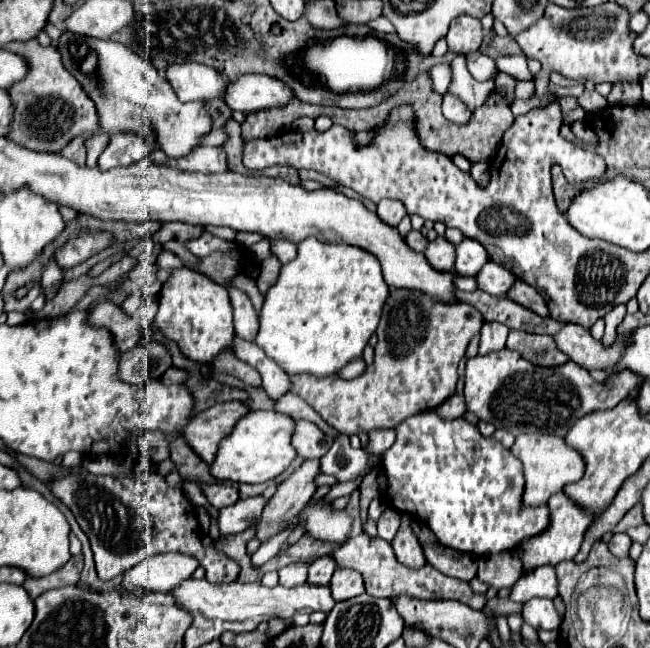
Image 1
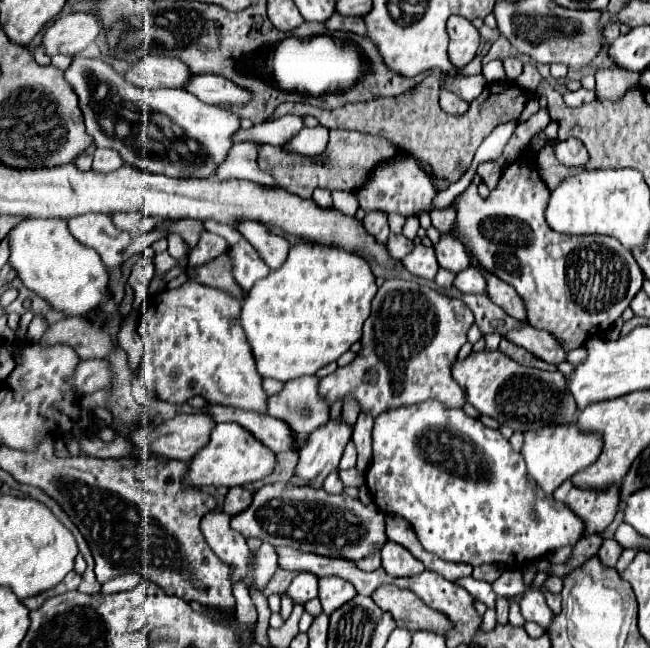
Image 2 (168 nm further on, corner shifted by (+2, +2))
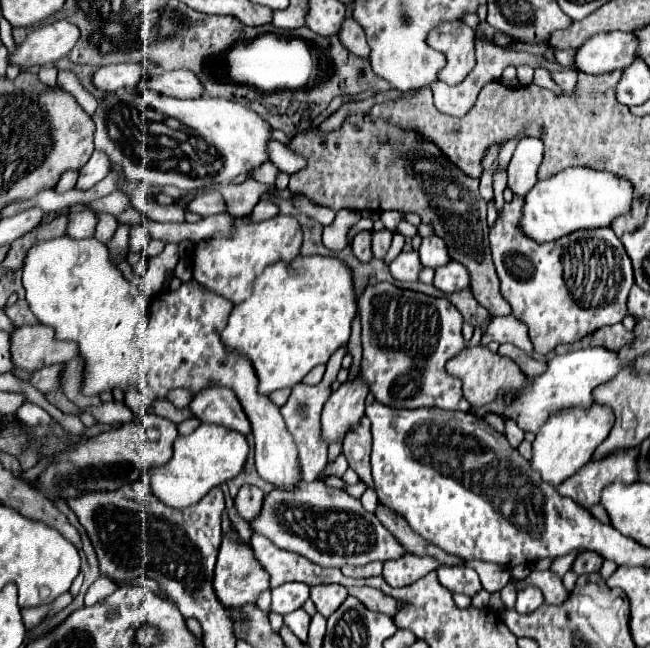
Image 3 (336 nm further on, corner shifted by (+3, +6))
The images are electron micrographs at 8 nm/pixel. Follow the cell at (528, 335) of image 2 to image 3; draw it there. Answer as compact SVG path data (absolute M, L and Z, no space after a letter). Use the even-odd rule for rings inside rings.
M496 316L490 320L488 328L482 334L480 344L488 346L490 342L498 342L498 344L514 344L516 348L524 350L526 354L532 354L532 346L530 346L530 336L526 326L522 326L514 316Z

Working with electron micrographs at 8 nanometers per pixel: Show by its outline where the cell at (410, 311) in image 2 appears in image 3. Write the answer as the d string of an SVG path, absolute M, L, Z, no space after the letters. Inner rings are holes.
M388 282L368 284L358 298L358 308L362 314L362 348L364 358L360 366L362 378L368 382L374 398L392 408L440 408L440 410L460 410L466 412L470 404L462 396L462 382L448 376L444 364L456 356L464 346L462 338L462 316L446 298L430 298L412 290L400 290Z

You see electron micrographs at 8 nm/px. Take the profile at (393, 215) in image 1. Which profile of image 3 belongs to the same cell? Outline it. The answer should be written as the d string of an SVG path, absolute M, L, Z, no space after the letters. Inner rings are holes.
M360 232L354 242L352 242L352 252L360 262L370 262L372 260L372 250L370 250L370 232Z

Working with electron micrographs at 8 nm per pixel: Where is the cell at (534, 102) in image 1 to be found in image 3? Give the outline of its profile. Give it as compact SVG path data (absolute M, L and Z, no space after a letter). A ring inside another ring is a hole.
M388 210L388 212L380 212L380 220L384 222L384 226L388 228L388 230L394 230L398 224L400 224L400 220L402 220L402 212L396 212L396 210Z

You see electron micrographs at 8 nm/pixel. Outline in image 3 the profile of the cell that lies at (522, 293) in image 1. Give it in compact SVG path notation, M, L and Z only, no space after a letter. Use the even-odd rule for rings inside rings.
M348 112L342 126L332 132L310 130L292 138L290 148L302 154L308 160L308 168L300 170L298 174L290 176L290 190L294 194L304 194L314 204L332 208L332 210L398 210L398 212L414 212L422 218L424 224L434 228L434 234L446 242L448 254L452 260L466 266L470 274L470 290L478 304L482 304L492 316L506 316L510 314L510 304L502 298L496 270L490 256L488 244L488 224L486 224L486 202L480 196L478 180L466 176L442 150L428 138L422 138L416 130L406 130L402 126L394 126L384 118L374 118L364 112Z

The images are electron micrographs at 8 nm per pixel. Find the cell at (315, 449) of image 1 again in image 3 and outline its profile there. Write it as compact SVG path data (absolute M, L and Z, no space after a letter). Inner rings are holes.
M208 384L204 390L200 390L194 396L190 410L202 422L226 426L230 430L240 432L242 436L250 434L250 422L242 410L240 402L236 400L236 394L232 388Z

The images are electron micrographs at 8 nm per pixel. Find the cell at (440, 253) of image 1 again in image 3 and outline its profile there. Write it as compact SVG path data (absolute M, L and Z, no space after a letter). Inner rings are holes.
M400 252L398 258L390 264L390 274L394 276L394 280L400 282L414 282L418 280L418 272L420 272L422 264L418 262L418 252Z

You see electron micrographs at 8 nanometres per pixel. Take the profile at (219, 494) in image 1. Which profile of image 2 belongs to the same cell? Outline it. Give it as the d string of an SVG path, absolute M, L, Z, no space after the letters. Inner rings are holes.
M235 486L235 488L231 488L231 490L225 494L225 500L223 500L221 508L223 508L225 514L231 514L231 516L233 516L233 514L245 510L245 508L251 504L251 498L253 498L251 492L249 492L249 500L247 500L247 490L241 488L241 486Z

